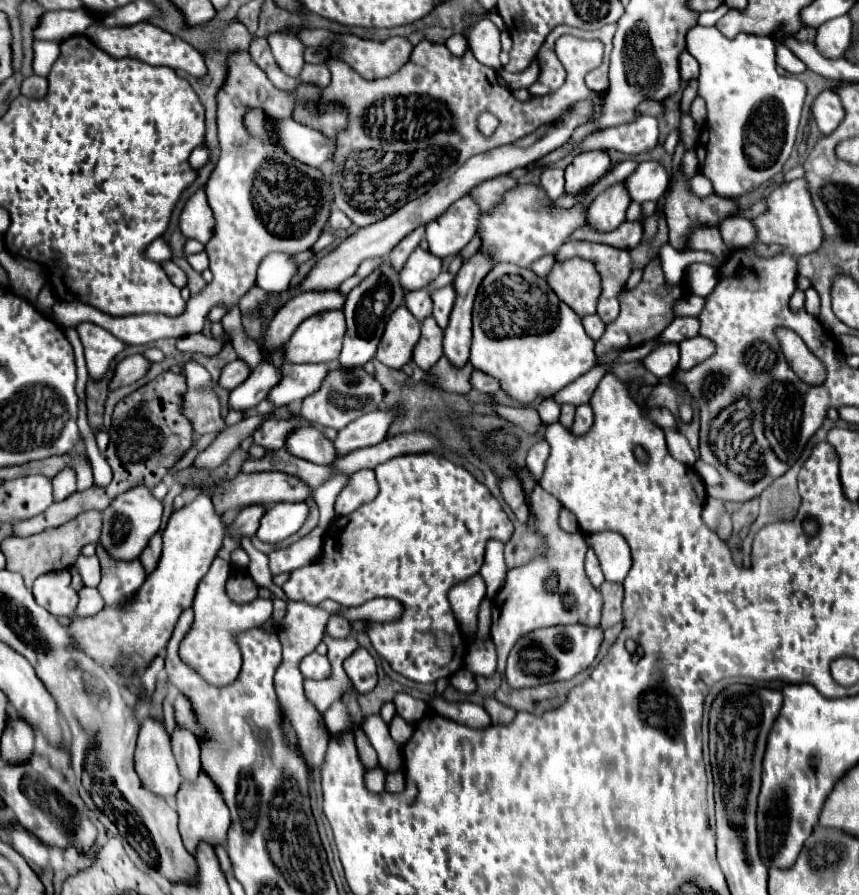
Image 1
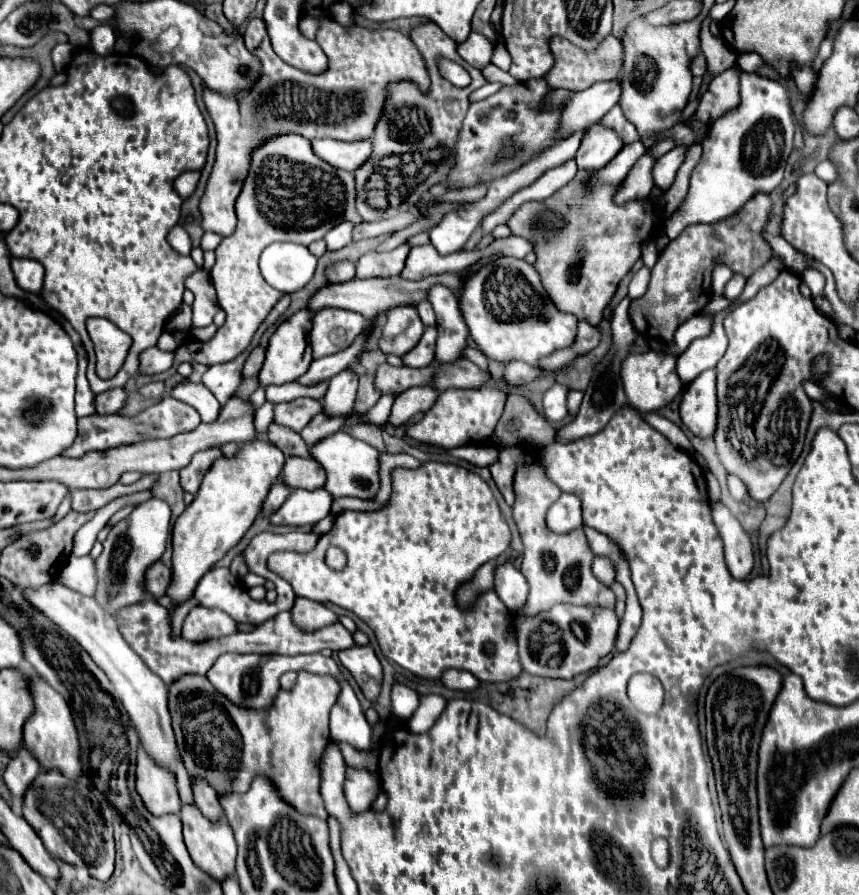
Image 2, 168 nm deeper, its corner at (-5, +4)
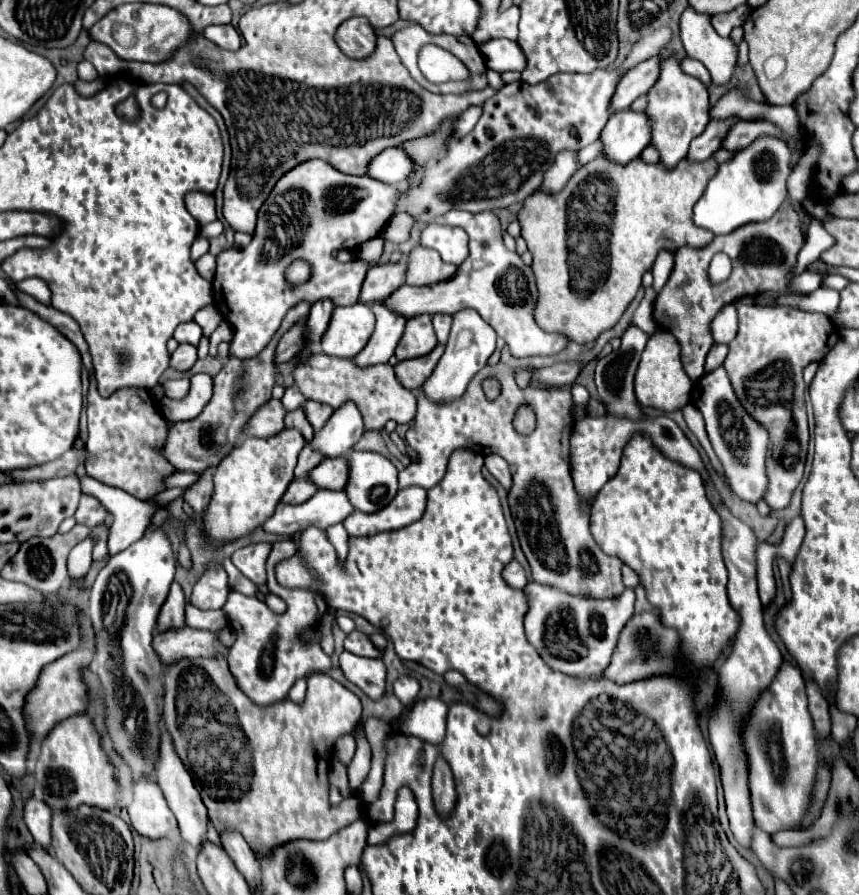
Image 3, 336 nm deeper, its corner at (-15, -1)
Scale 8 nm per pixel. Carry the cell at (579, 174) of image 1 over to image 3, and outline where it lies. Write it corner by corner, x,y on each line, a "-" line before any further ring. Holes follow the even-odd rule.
623,111
611,115
599,141
603,145
601,155
617,165
627,165
631,159
637,159
651,141
645,113

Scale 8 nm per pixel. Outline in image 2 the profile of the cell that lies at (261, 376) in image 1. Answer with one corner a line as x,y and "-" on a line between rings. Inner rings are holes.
303,308
299,312
295,312
289,320
285,320
283,324
279,324
279,328
275,330
275,334
269,340
267,346
267,356
265,356
265,364
259,372
259,382
261,386
271,386
271,384
285,384
285,382
293,382
299,376
303,376
309,370
309,364
313,362
311,358
311,348
309,348
309,328
311,328
311,320
313,320
313,312
309,312
309,308

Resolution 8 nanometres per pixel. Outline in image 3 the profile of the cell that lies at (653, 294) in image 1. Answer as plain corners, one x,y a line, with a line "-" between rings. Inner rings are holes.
785,201
779,207
779,211
767,221
743,225
743,229
735,229
735,233
715,237
709,245
701,249
685,245
675,253
675,267
671,271
671,277
663,285
653,303
653,319
659,331
667,331
675,335
675,339
679,341
681,363
687,365
685,371
693,381
699,381
699,377
703,377
703,361
713,345
709,325
715,313
719,313
719,309
737,301
743,295
755,297
763,291
785,293
791,281
789,269
797,261
801,245
803,245
803,231
799,225
799,217
789,205
789,201
-
719,251
731,257
733,273
723,283
711,283
707,269
713,255

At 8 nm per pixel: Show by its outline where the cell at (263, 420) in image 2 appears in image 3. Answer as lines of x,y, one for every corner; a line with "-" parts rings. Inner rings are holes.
293,387
285,389
285,395
283,395
283,399
281,399
283,409
285,409
287,413
291,413
291,411
299,409
299,407
303,405
303,401
305,401
305,397
303,397
303,395
301,395
297,389
293,389

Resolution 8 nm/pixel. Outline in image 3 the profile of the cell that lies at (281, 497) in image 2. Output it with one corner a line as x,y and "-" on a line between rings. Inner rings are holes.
293,479
289,489
285,491
281,503
289,503
289,505
299,505
307,499
311,499
315,495
315,485
311,485
311,481
307,479

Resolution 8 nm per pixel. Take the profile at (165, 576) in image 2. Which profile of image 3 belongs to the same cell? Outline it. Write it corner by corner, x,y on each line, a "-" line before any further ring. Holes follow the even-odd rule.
173,581
171,583
171,589
169,589
169,595
167,595
167,601
163,603
161,613
159,613
157,631
185,625
183,613
185,613
185,595
183,595
181,585
177,581

